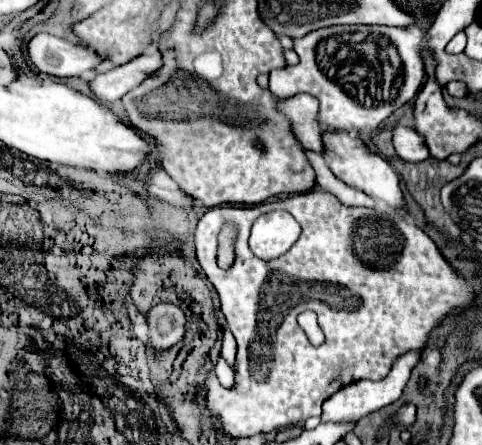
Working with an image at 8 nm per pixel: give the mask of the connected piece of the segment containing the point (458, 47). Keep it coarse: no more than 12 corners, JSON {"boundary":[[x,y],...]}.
{"boundary":[[458,31],[446,51],[464,51],[466,31]]}

